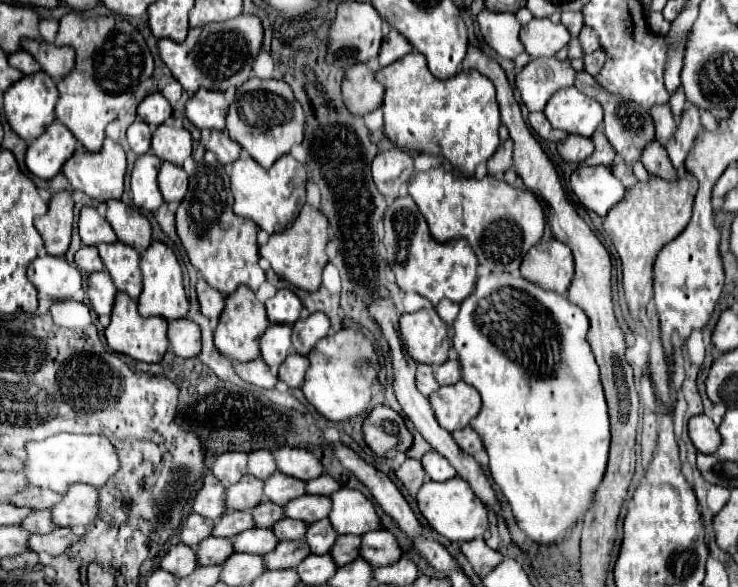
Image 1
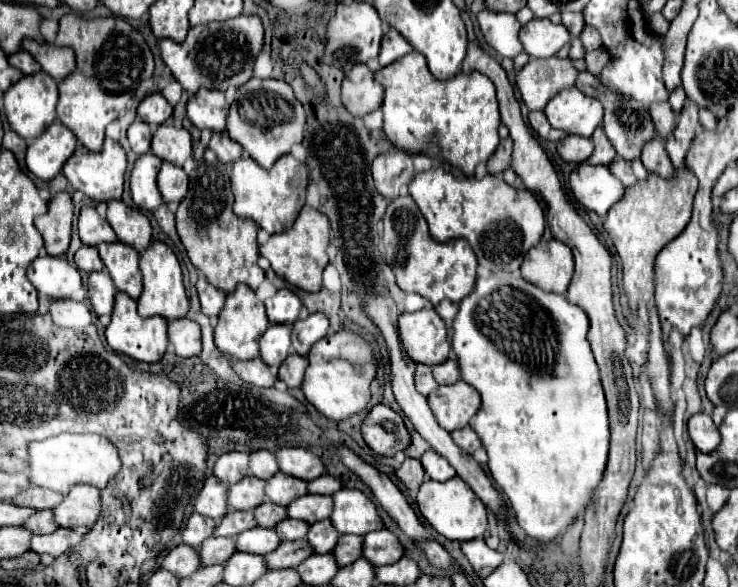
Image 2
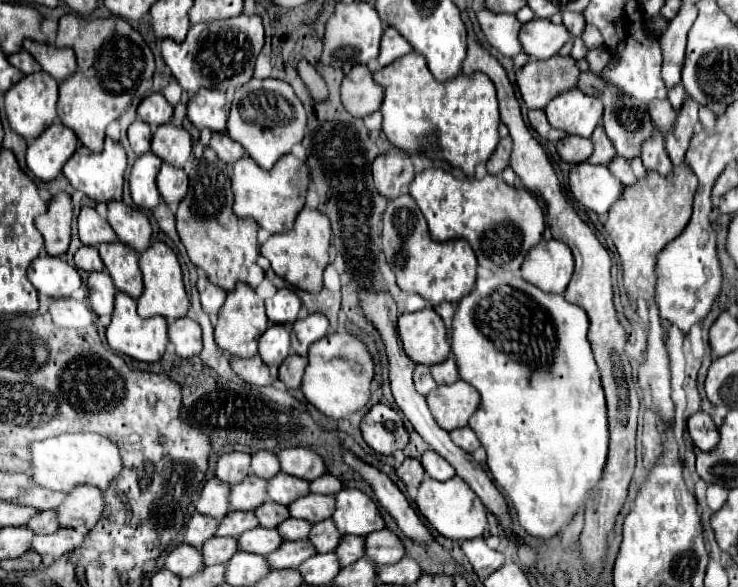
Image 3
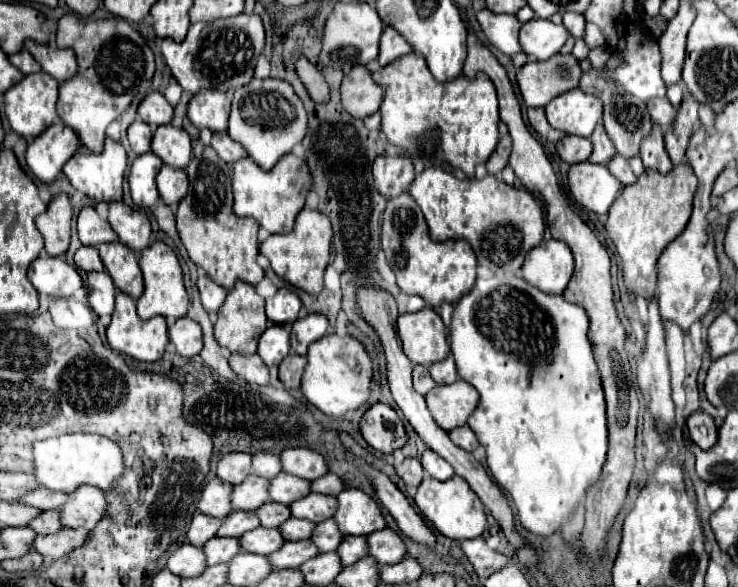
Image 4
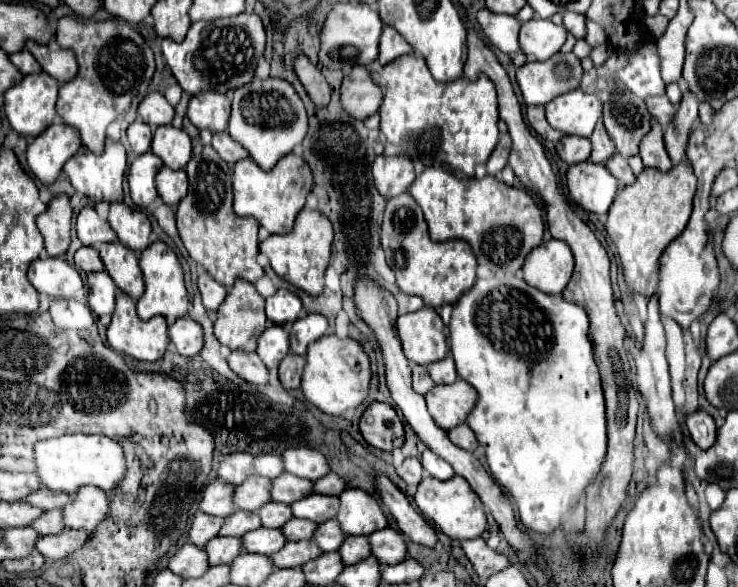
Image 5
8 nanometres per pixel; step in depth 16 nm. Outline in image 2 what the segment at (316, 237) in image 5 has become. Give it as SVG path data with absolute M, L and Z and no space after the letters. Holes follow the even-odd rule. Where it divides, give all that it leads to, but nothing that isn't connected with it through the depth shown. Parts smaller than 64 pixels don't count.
M306 204L300 210L294 226L282 234L276 234L276 236L272 234L270 240L264 246L260 246L260 254L268 258L272 264L272 270L292 286L308 292L318 292L322 286L322 270L328 264L328 254L326 254L326 246L330 242L328 230L330 230L328 218L316 208L310 208Z

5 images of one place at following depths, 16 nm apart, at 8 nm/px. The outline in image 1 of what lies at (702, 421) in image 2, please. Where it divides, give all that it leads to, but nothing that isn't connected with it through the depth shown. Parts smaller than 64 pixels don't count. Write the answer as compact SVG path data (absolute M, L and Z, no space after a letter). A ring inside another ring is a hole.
M706 414L690 418L688 432L690 432L692 444L702 454L714 454L720 448L720 444L722 444L718 428L714 426L714 422Z

